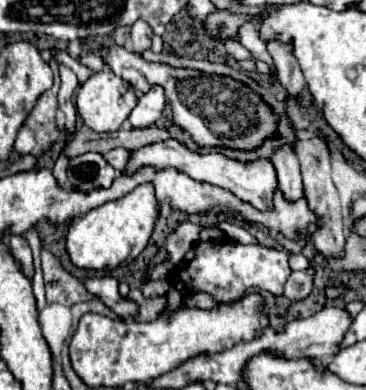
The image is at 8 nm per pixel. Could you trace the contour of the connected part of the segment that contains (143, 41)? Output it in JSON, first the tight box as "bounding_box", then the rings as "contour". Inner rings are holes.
{"bounding_box":[131,22,151,54],"contour":[[[135,22],[131,26],[131,44],[133,44],[133,52],[141,54],[145,50],[151,48],[151,26],[147,26],[147,22]]]}

